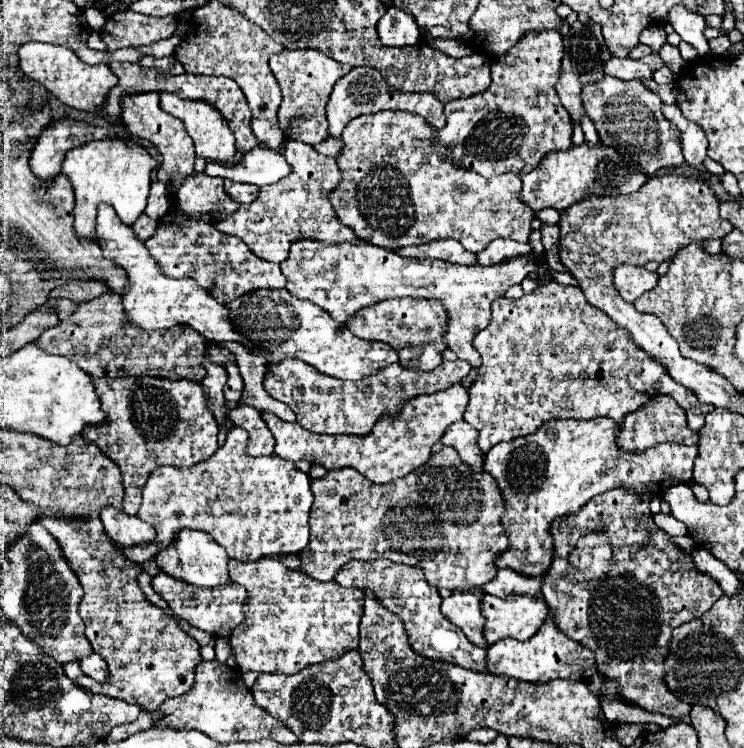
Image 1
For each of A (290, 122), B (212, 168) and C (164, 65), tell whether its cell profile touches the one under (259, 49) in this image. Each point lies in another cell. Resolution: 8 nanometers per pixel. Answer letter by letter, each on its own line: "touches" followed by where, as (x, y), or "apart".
A: touches (280, 92)
B: touches (267, 147)
C: touches (179, 62)

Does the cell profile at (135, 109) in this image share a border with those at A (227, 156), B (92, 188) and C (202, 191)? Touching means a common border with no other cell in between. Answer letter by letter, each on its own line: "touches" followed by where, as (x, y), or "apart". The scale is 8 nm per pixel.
A: touches (180, 120)
B: touches (133, 135)
C: touches (183, 182)

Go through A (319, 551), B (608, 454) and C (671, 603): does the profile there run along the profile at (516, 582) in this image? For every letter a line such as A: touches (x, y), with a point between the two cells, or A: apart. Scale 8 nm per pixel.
A: touches (492, 579)
B: touches (520, 573)
C: touches (541, 587)

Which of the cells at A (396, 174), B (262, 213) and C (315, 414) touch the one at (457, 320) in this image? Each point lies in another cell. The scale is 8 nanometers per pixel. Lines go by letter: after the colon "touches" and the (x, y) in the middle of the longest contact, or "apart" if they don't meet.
A: touches (376, 245)
B: touches (320, 242)
C: touches (469, 367)

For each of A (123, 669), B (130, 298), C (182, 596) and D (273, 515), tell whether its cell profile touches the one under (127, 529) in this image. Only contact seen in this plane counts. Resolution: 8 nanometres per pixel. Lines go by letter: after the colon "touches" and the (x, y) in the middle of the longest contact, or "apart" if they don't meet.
A: touches (104, 530)
B: apart
C: apart
D: touches (143, 542)

